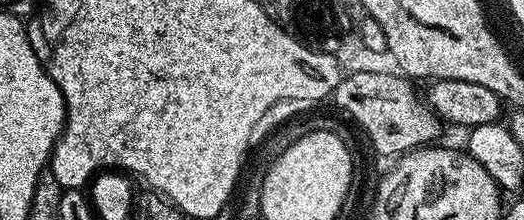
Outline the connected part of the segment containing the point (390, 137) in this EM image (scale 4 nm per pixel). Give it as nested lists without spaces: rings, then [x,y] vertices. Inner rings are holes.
[[[373,71],[348,73],[341,76],[334,102],[364,128],[374,152],[396,159],[421,147],[431,146],[442,133],[440,118],[429,107],[427,100],[416,94],[412,85],[415,84],[405,76],[382,75]]]

